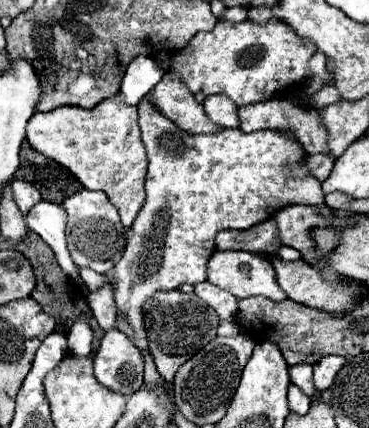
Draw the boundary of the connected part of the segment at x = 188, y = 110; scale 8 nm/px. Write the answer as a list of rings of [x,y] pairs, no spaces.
[[[165,74],[163,80],[151,90],[153,104],[181,130],[189,134],[213,134],[223,130],[217,126],[207,114],[203,104],[199,104],[191,90],[187,90],[185,82],[179,74]]]

